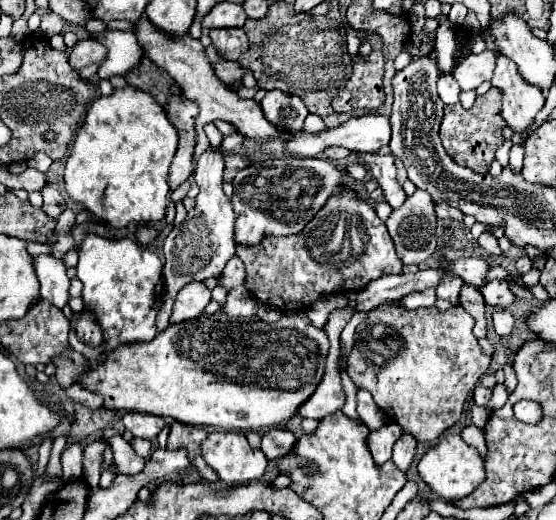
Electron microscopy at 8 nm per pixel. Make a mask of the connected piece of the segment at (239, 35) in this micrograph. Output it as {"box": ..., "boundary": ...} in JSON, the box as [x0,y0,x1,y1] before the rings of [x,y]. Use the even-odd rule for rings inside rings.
{"box":[211,28,247,60],"boundary":[[[221,28],[211,30],[211,40],[215,48],[219,50],[221,58],[225,60],[237,60],[247,50],[247,38],[243,28]]]}

